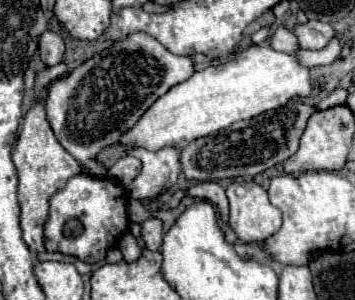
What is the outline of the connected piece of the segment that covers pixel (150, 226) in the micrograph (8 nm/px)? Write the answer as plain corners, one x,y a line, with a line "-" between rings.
148,218
148,220
142,222
142,240
144,240
146,248
160,250
162,236
164,236
164,230
162,230
160,218

